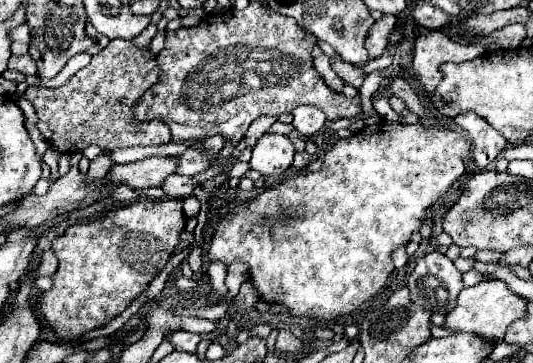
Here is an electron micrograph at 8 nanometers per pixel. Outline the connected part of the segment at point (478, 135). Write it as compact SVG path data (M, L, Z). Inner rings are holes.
M474 112L456 116L454 124L468 132L472 140L472 160L480 170L488 168L506 146L506 138L500 136L484 118L476 116Z

